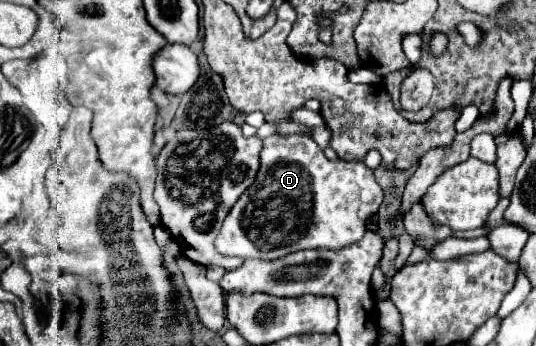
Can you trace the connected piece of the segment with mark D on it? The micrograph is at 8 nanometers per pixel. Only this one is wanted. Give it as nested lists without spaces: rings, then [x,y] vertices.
[[[302,133],[286,135],[286,137],[272,135],[264,139],[256,181],[240,195],[240,199],[234,203],[234,207],[230,209],[230,213],[222,223],[222,231],[216,237],[216,249],[222,255],[240,257],[244,261],[248,259],[272,261],[288,253],[310,249],[310,247],[338,249],[338,247],[350,245],[352,241],[358,241],[364,235],[366,219],[378,213],[382,199],[384,199],[382,187],[376,183],[372,169],[368,169],[364,161],[342,161],[342,159],[328,161],[322,149],[308,135],[302,135]]]

